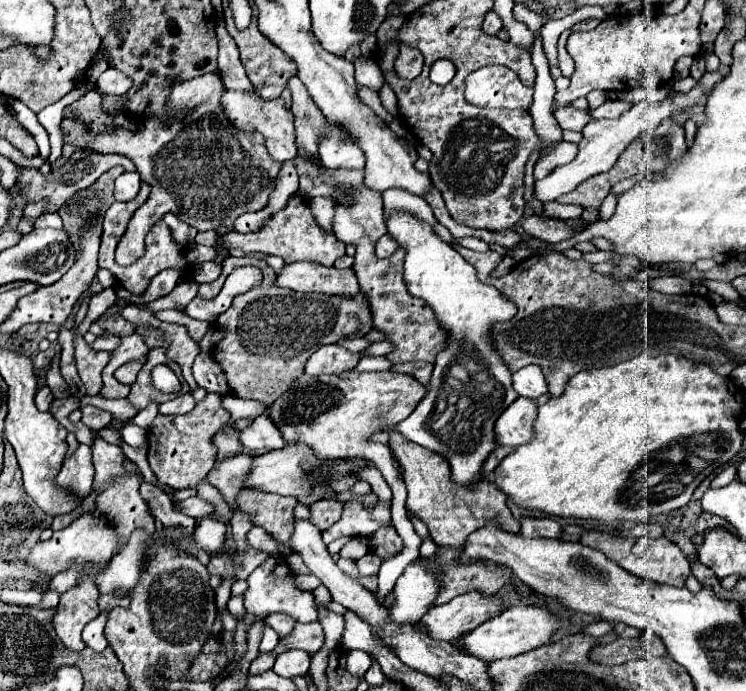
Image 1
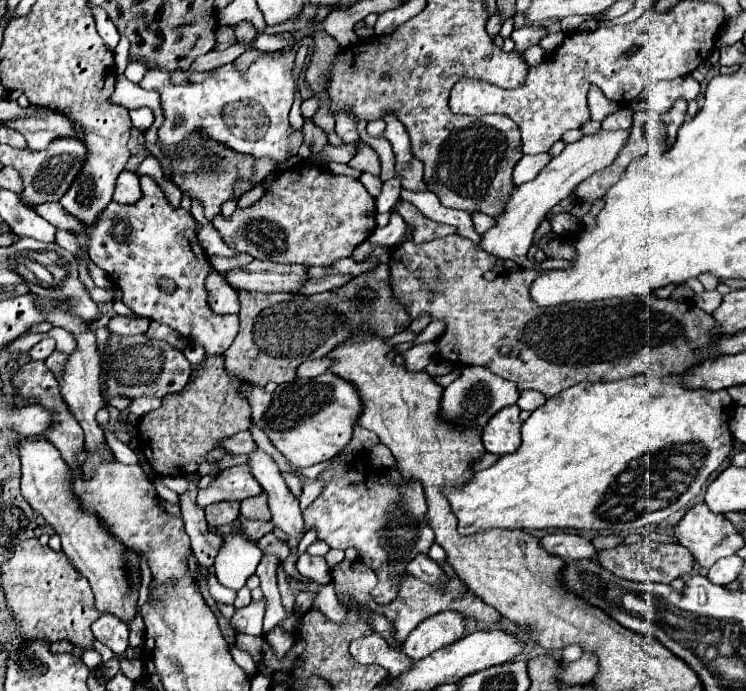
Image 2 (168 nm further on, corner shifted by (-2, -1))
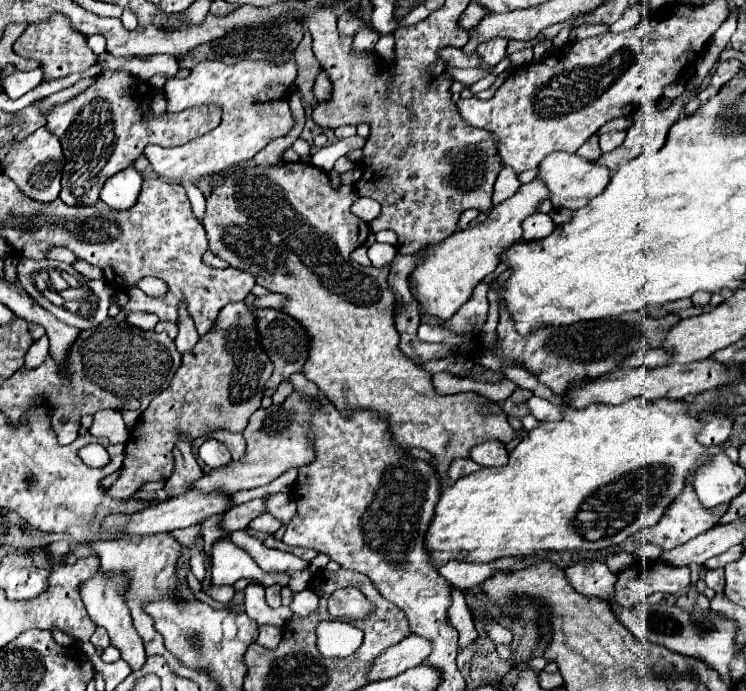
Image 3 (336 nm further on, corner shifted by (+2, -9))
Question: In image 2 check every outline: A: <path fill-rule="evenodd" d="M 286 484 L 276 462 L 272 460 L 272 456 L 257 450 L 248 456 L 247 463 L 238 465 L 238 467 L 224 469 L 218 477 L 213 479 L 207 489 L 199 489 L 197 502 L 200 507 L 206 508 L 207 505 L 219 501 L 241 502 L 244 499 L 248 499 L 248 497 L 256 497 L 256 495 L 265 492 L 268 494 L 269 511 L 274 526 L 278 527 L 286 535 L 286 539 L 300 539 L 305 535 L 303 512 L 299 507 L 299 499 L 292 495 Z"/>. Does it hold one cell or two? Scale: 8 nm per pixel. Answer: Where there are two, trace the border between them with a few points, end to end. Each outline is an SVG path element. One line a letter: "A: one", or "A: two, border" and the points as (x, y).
A: two, border (248, 462), (251, 474), (259, 482), (263, 491)

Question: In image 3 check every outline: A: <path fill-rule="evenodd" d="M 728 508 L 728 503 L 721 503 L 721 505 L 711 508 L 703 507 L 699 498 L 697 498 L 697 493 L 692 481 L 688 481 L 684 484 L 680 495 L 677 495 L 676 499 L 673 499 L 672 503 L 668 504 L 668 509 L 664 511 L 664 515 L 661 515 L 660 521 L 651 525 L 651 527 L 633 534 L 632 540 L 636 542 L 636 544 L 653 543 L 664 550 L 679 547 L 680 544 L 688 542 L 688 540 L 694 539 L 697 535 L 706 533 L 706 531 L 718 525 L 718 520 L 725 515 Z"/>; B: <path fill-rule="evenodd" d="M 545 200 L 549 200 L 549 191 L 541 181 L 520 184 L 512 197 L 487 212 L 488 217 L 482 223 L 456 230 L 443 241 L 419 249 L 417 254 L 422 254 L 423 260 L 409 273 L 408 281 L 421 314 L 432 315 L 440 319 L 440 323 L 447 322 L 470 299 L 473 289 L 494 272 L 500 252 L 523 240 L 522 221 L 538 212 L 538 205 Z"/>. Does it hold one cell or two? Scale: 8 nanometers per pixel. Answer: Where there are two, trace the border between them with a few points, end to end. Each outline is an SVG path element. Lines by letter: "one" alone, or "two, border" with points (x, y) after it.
A: one
B: one

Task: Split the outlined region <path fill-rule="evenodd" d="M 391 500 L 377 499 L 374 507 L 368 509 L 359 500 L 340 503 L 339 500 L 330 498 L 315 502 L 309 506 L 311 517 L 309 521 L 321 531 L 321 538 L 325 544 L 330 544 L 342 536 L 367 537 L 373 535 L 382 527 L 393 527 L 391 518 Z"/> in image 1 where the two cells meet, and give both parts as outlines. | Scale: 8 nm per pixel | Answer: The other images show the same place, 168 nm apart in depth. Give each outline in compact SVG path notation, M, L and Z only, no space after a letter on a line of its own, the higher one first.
M330 498L315 502L309 506L311 517L309 521L320 531L327 530L338 521L342 515L343 503Z
M377 499L374 507L368 509L359 500L343 502L342 515L333 526L321 531L325 544L330 544L342 536L367 537L382 527L393 527L391 500Z

